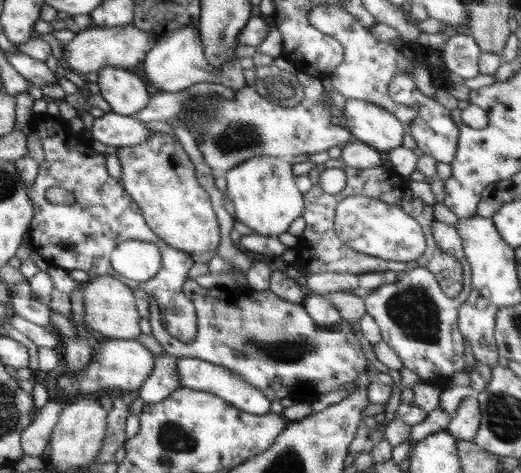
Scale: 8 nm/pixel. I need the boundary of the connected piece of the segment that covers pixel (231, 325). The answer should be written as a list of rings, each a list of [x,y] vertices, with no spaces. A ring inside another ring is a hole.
[[[195,280],[184,282],[188,297],[194,299],[198,315],[197,336],[194,341],[184,343],[176,339],[166,328],[161,318],[159,301],[152,295],[149,303],[144,306],[152,326],[151,335],[164,348],[165,353],[179,358],[198,358],[238,372],[249,384],[260,388],[271,402],[290,398],[298,404],[303,401],[313,403],[318,395],[344,388],[346,383],[357,379],[368,361],[356,341],[354,331],[346,321],[342,321],[332,328],[324,328],[307,314],[307,308],[298,303],[290,303],[287,299],[276,296],[271,290],[256,291],[234,288],[226,291],[220,288],[204,288]]]

